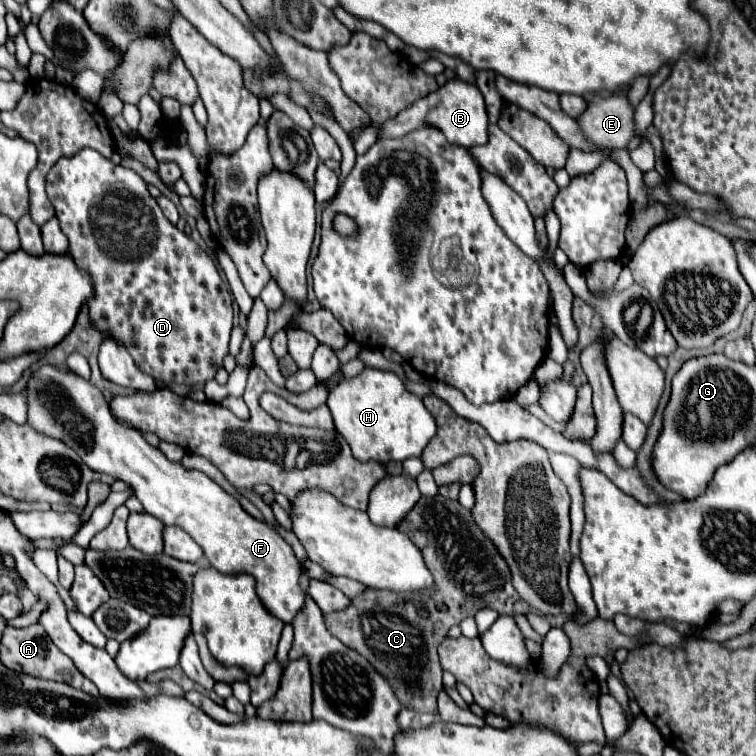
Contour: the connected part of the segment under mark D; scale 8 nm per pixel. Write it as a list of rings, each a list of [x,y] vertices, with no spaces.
[[[84,148],[74,156],[60,158],[52,166],[46,192],[62,232],[70,240],[68,254],[92,278],[94,296],[88,298],[90,324],[100,334],[126,346],[136,366],[162,386],[196,386],[212,380],[230,352],[230,332],[234,326],[232,296],[214,260],[162,214],[146,182],[132,168],[114,164],[96,150]]]

